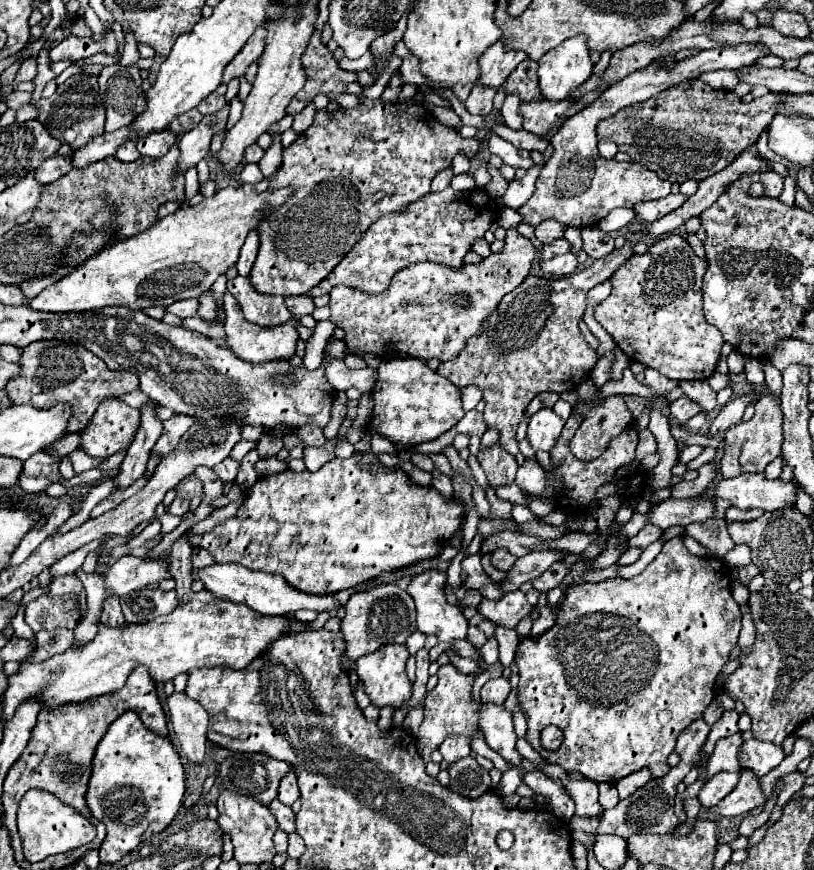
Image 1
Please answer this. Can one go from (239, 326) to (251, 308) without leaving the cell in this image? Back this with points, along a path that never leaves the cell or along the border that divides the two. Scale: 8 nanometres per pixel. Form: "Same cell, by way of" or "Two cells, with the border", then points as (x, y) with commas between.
Two cells, with the border (227, 291), (234, 296), (244, 318), (248, 322), (253, 322), (263, 327), (290, 323)

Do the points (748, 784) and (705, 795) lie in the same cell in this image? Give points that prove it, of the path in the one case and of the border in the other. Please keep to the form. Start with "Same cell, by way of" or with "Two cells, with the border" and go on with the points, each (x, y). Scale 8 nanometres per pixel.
Two cells, with the border (711, 809), (711, 807), (717, 806), (734, 790), (740, 779), (740, 773)

